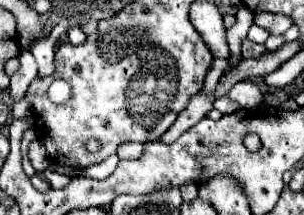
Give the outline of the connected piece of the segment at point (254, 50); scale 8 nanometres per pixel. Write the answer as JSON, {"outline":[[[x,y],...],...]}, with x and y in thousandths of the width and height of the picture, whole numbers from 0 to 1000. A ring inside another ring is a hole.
{"outline":[[[799,181],[799,265],[813,274],[813,265],[852,265],[852,256],[865,256],[872,247],[872,219],[865,209],[845,209],[845,200],[832,200],[832,191],[813,191],[813,181]]]}

